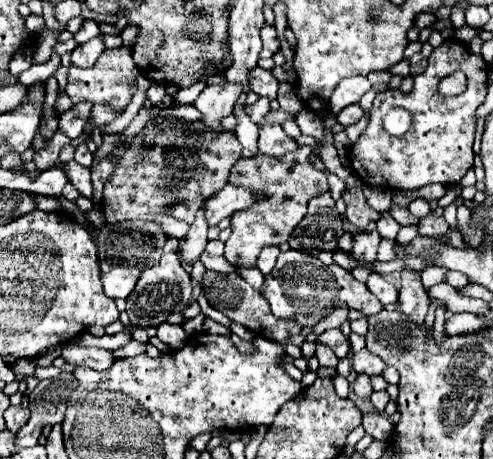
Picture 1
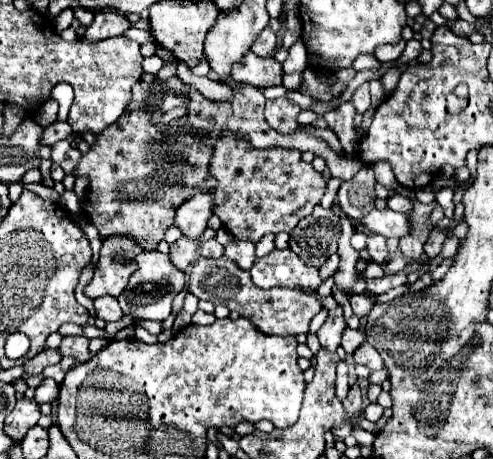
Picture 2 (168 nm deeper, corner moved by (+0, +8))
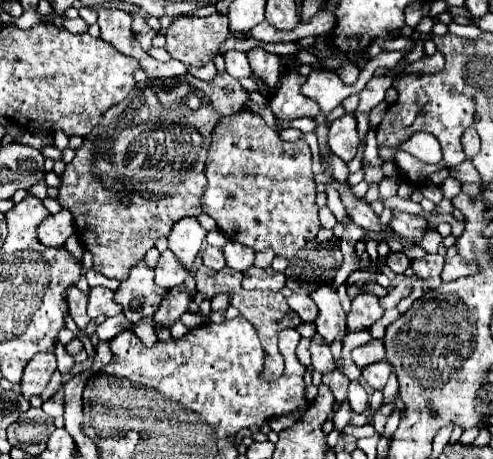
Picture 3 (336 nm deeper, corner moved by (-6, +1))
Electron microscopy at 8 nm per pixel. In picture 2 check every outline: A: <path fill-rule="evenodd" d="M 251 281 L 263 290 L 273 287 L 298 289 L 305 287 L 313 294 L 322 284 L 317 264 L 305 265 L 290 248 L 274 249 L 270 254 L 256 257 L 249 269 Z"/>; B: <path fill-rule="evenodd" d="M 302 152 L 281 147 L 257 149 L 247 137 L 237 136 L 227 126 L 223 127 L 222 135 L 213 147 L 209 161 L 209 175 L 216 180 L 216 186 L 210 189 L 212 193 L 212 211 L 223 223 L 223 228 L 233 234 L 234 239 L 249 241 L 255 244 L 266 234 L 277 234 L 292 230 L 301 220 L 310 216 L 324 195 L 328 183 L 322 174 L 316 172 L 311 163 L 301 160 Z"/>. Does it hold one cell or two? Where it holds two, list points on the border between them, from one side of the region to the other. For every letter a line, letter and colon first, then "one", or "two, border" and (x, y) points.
A: one
B: one

